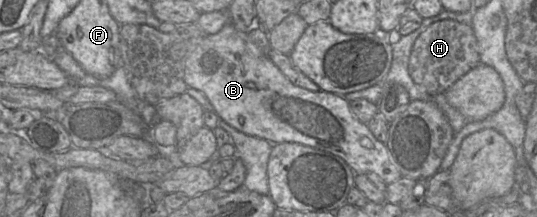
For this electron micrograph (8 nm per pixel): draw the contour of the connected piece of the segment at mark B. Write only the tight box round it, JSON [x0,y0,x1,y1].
[184,22,402,185]

